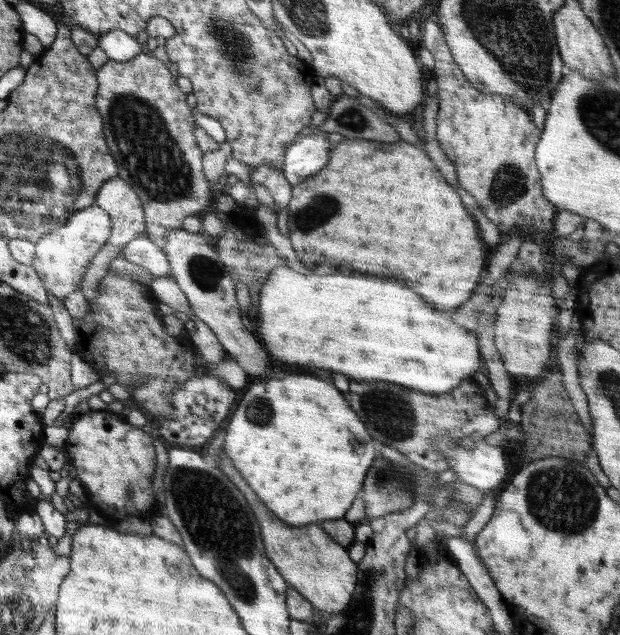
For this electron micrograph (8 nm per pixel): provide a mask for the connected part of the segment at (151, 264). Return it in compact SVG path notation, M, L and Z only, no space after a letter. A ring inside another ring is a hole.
M146 233L141 234L141 237L137 237L127 246L123 246L119 258L143 266L152 276L171 276L171 267L165 252L157 248Z

